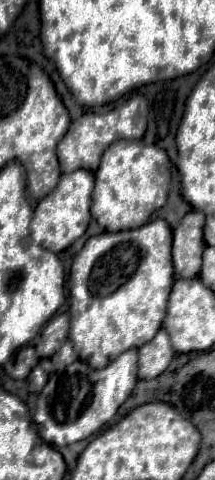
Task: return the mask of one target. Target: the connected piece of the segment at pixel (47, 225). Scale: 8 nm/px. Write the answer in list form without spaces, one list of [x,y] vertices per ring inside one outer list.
[[[75,170],[71,174],[63,174],[57,188],[49,196],[45,196],[35,208],[35,216],[31,220],[33,242],[43,246],[45,250],[59,254],[61,250],[71,246],[77,238],[81,238],[91,220],[89,216],[91,192],[93,192],[93,174],[89,170]]]

